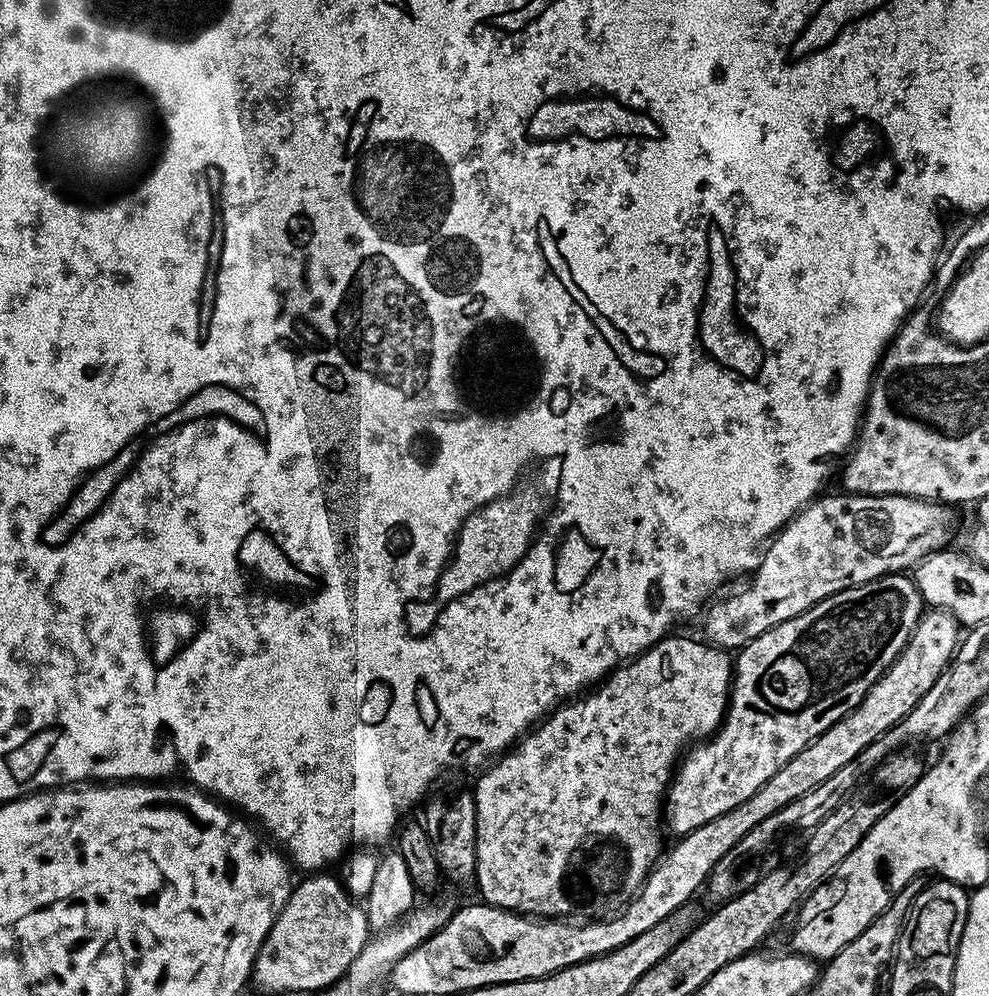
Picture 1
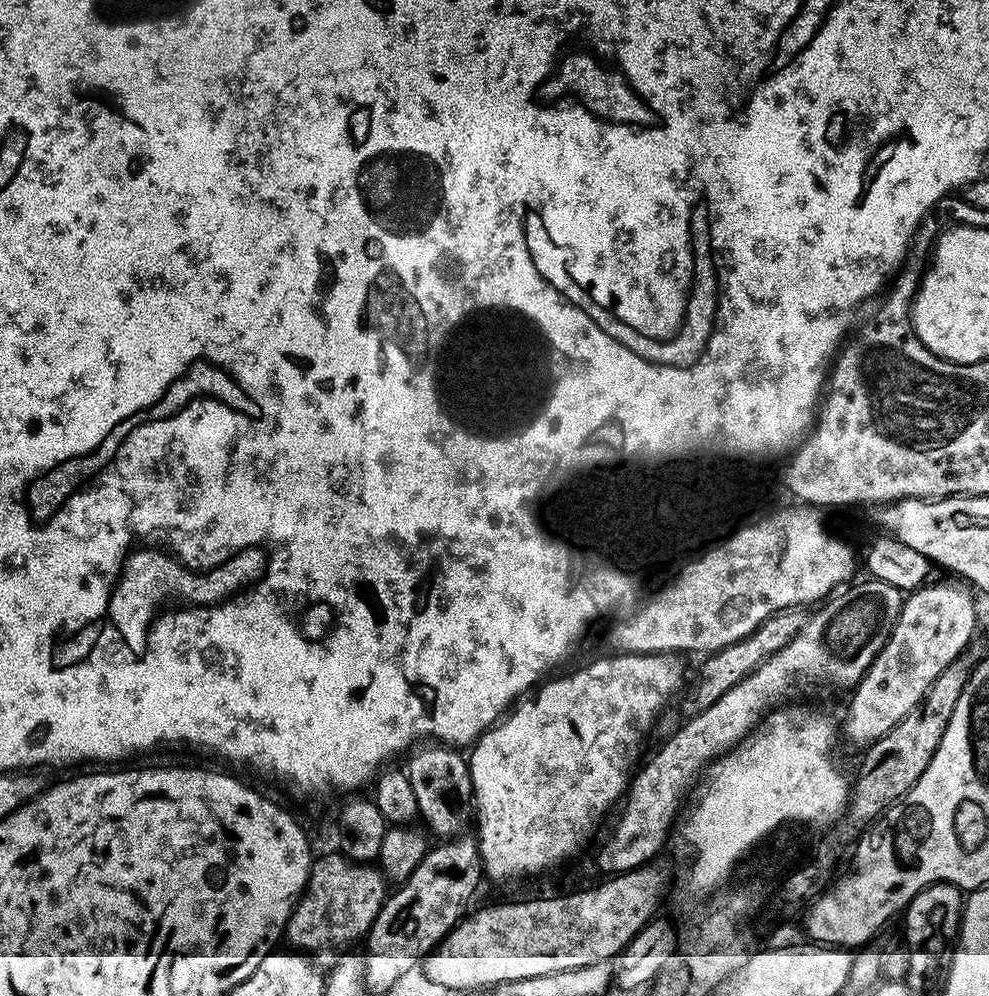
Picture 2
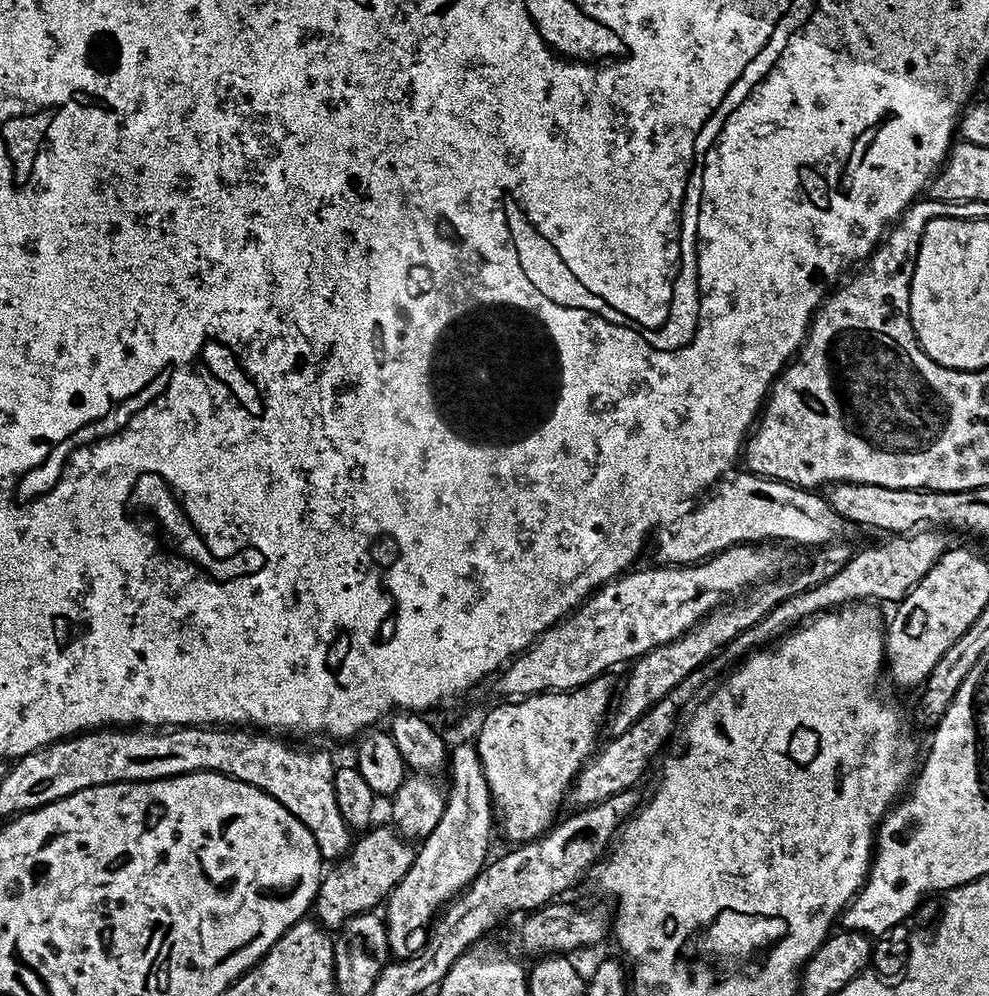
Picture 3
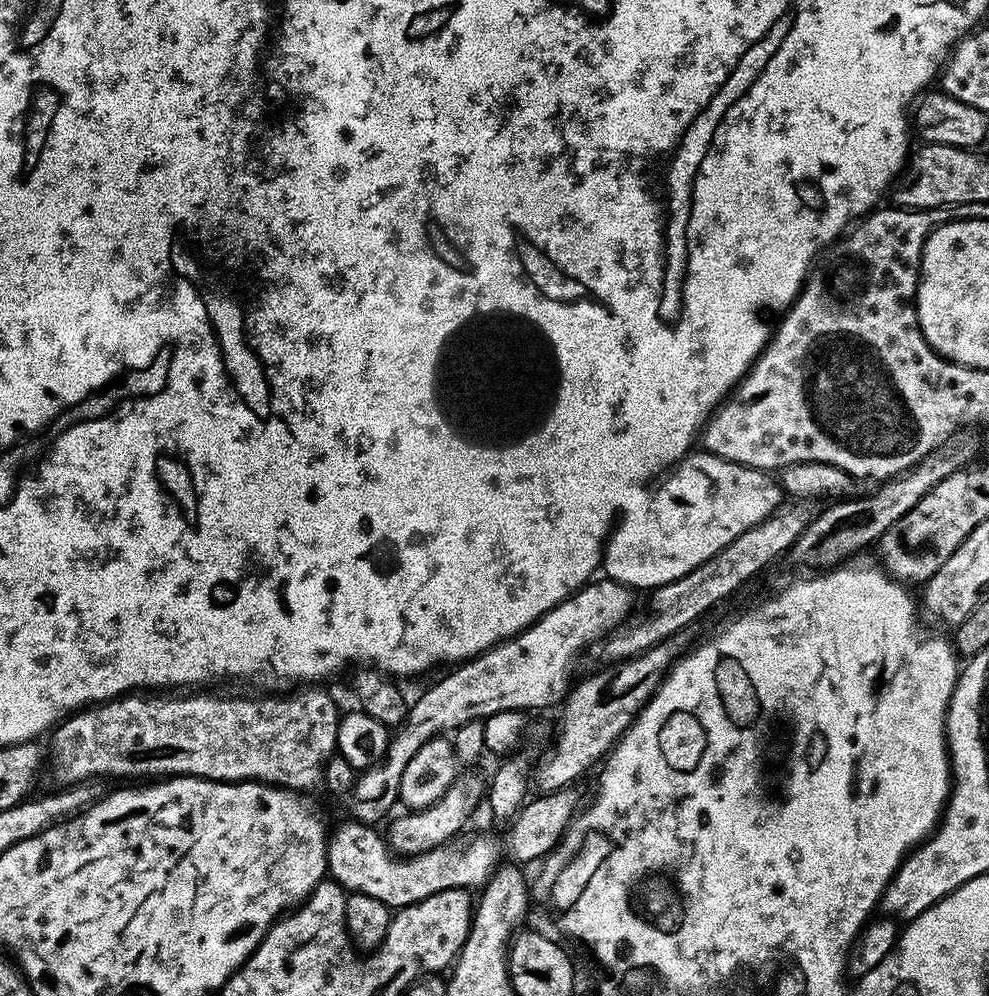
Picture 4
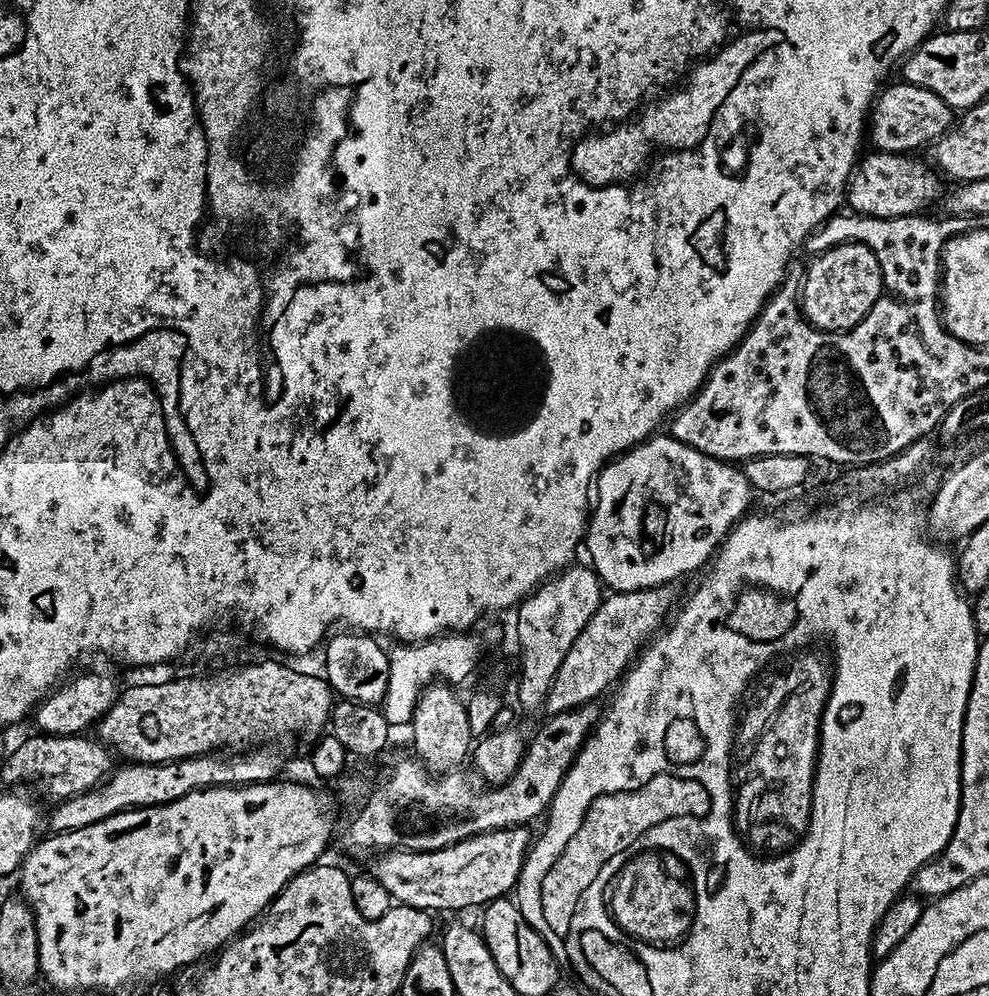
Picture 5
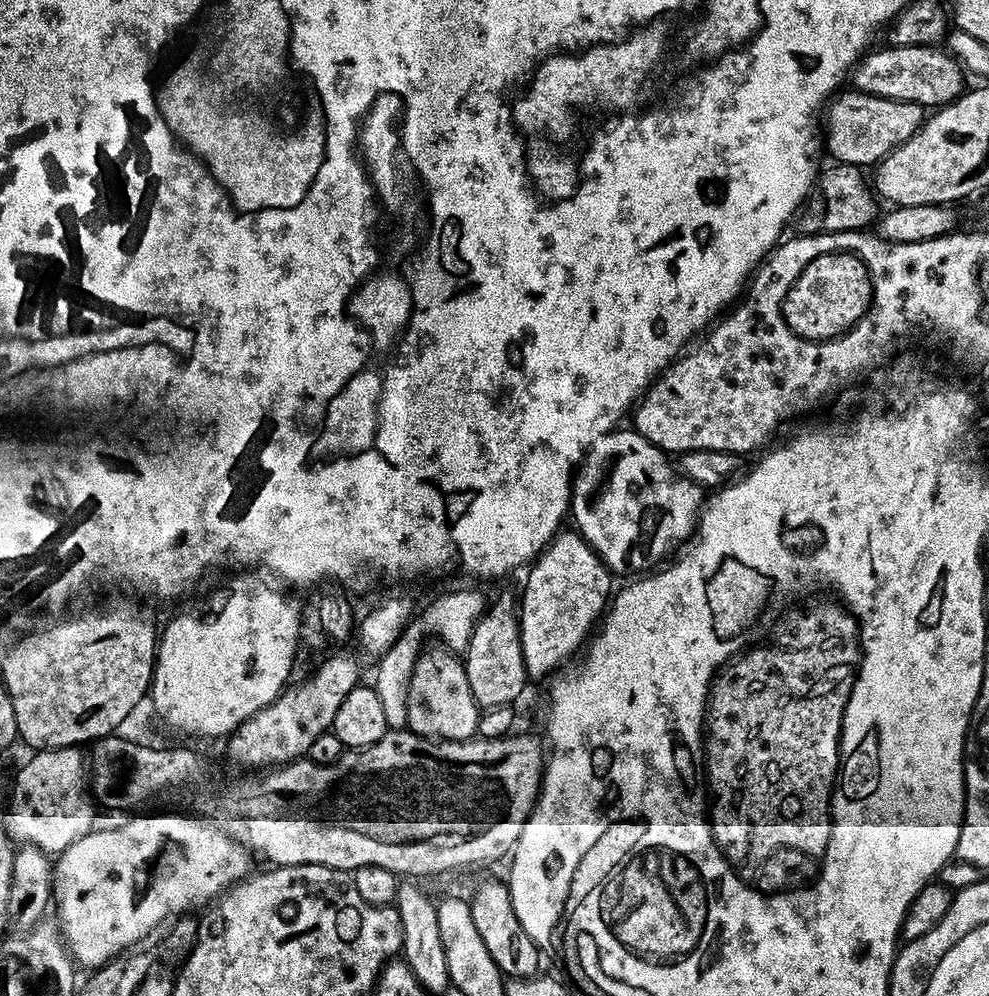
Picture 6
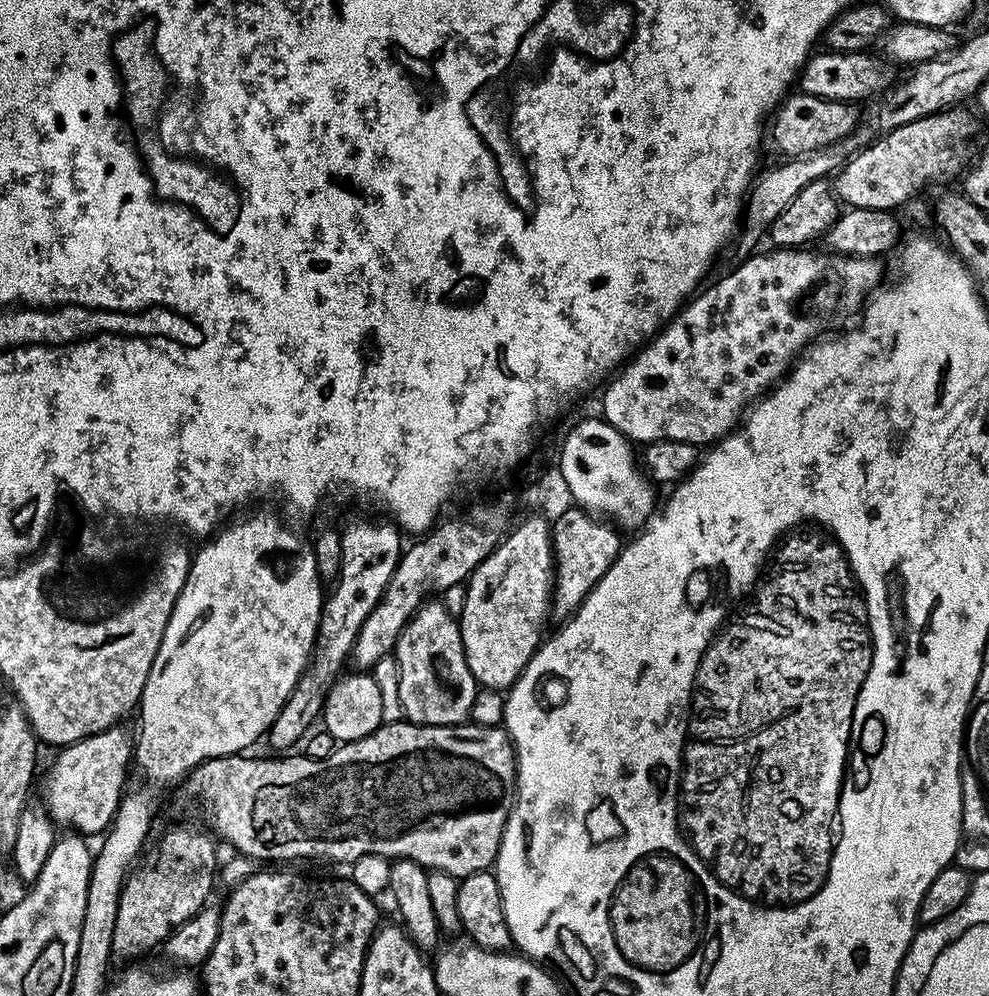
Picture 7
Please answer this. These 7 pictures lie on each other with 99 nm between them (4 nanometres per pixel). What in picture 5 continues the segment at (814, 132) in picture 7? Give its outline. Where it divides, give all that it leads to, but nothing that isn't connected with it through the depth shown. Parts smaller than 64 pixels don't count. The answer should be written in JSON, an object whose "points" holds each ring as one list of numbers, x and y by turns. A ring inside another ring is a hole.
{"points":[[889,83,881,87,870,109,870,119,866,124,866,136,871,147,878,152,915,153,916,148,935,145,940,137,945,136,952,129,954,111,950,105,934,94,933,91,923,89,922,86,910,83]]}

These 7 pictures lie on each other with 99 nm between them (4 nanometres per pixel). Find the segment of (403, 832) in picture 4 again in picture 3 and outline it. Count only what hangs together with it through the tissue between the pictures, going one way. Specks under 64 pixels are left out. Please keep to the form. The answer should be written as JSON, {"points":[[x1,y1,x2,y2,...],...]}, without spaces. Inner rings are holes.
{"points":[[373,826,355,841,348,852,331,865,320,878,320,888,314,901,314,916,325,929,339,930,355,915,379,909,390,893,402,882,406,870,414,862,417,849,395,828]]}

